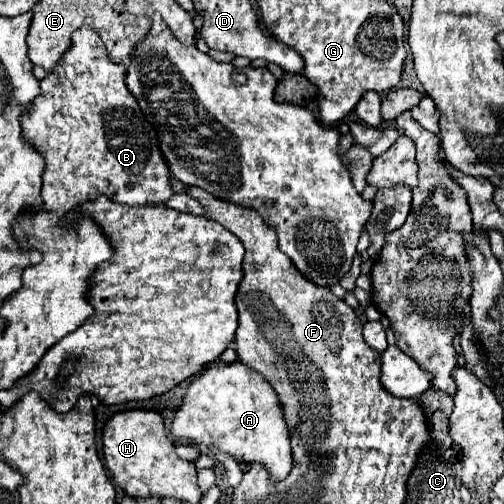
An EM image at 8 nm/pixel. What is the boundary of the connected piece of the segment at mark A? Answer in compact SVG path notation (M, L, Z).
M242 362L228 366L206 366L198 376L176 412L172 422L172 436L210 450L222 450L236 462L260 462L272 482L284 480L292 470L292 452L288 426L282 416L282 404L272 392L272 386Z

